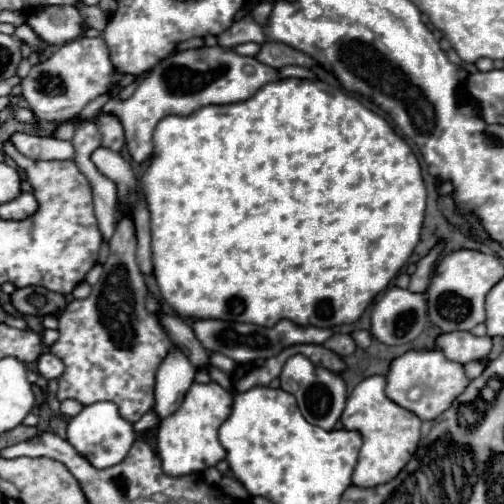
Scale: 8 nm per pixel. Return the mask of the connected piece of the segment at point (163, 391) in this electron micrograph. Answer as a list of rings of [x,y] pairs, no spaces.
[[[173,344],[155,376],[153,412],[159,416],[159,420],[167,418],[181,406],[189,386],[195,380],[195,374],[197,374],[197,368],[189,362],[183,350]]]

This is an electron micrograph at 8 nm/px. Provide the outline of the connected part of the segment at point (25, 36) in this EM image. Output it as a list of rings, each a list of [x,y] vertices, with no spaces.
[[[27,24],[17,26],[17,28],[15,28],[15,36],[21,38],[33,52],[37,52],[37,54],[43,54],[43,52],[45,52],[45,44],[41,42],[41,38],[39,38]]]

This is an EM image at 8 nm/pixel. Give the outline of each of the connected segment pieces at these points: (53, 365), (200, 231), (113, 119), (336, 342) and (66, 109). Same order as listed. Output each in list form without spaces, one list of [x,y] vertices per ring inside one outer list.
[[[45,352],[37,360],[37,368],[39,368],[39,374],[43,378],[51,380],[51,378],[59,378],[63,374],[63,368],[65,366],[63,366],[63,362],[57,356],[53,356],[51,352]]]
[[[287,78],[265,84],[253,98],[229,106],[203,106],[191,116],[163,118],[153,132],[153,158],[141,178],[145,202],[151,212],[151,250],[153,274],[161,298],[181,318],[217,318],[229,322],[247,322],[257,326],[275,326],[287,318],[301,326],[335,328],[355,322],[373,298],[387,288],[419,242],[425,214],[425,184],[419,162],[409,144],[395,134],[385,118],[365,108],[357,98],[333,88],[321,80]]]
[[[101,116],[99,118],[99,132],[103,136],[101,146],[111,148],[111,150],[121,150],[125,144],[123,136],[123,126],[117,120],[117,116]]]
[[[335,334],[323,346],[327,346],[329,350],[341,354],[343,358],[345,356],[351,356],[355,352],[355,348],[357,348],[357,344],[355,344],[355,340],[353,340],[351,334]]]
[[[81,36],[63,44],[41,64],[33,66],[29,76],[21,80],[21,94],[29,102],[31,110],[51,124],[61,124],[79,116],[79,112],[97,96],[111,88],[115,68],[109,60],[109,52],[103,38]]]

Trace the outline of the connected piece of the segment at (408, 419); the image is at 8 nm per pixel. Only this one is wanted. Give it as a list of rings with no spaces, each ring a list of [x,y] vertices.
[[[369,376],[359,382],[347,398],[347,406],[343,410],[343,428],[359,432],[363,438],[359,462],[353,472],[353,486],[373,488],[393,480],[403,470],[405,462],[409,462],[417,450],[421,420],[385,396],[385,376]]]

